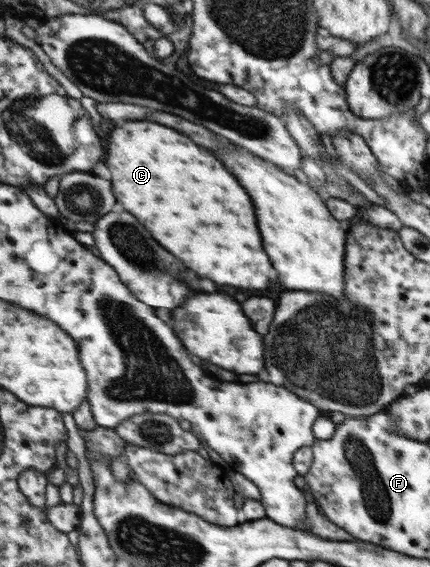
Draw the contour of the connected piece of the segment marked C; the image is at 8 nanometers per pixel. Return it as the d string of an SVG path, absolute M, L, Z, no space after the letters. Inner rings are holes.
M129 121L109 135L107 167L113 175L111 183L117 201L129 213L135 213L171 253L179 253L195 273L203 273L203 277L219 285L241 289L265 289L275 277L271 261L261 247L251 197L211 151L199 147L187 135L149 121Z

